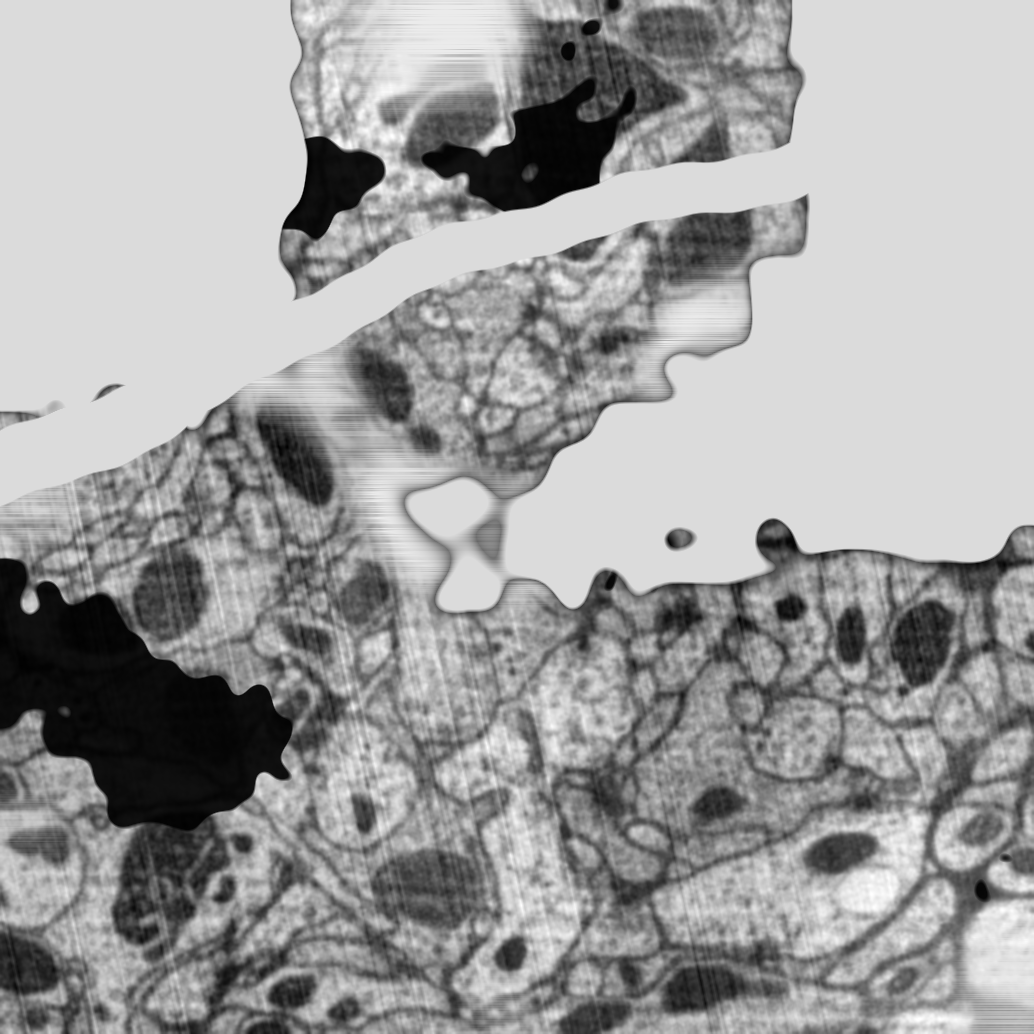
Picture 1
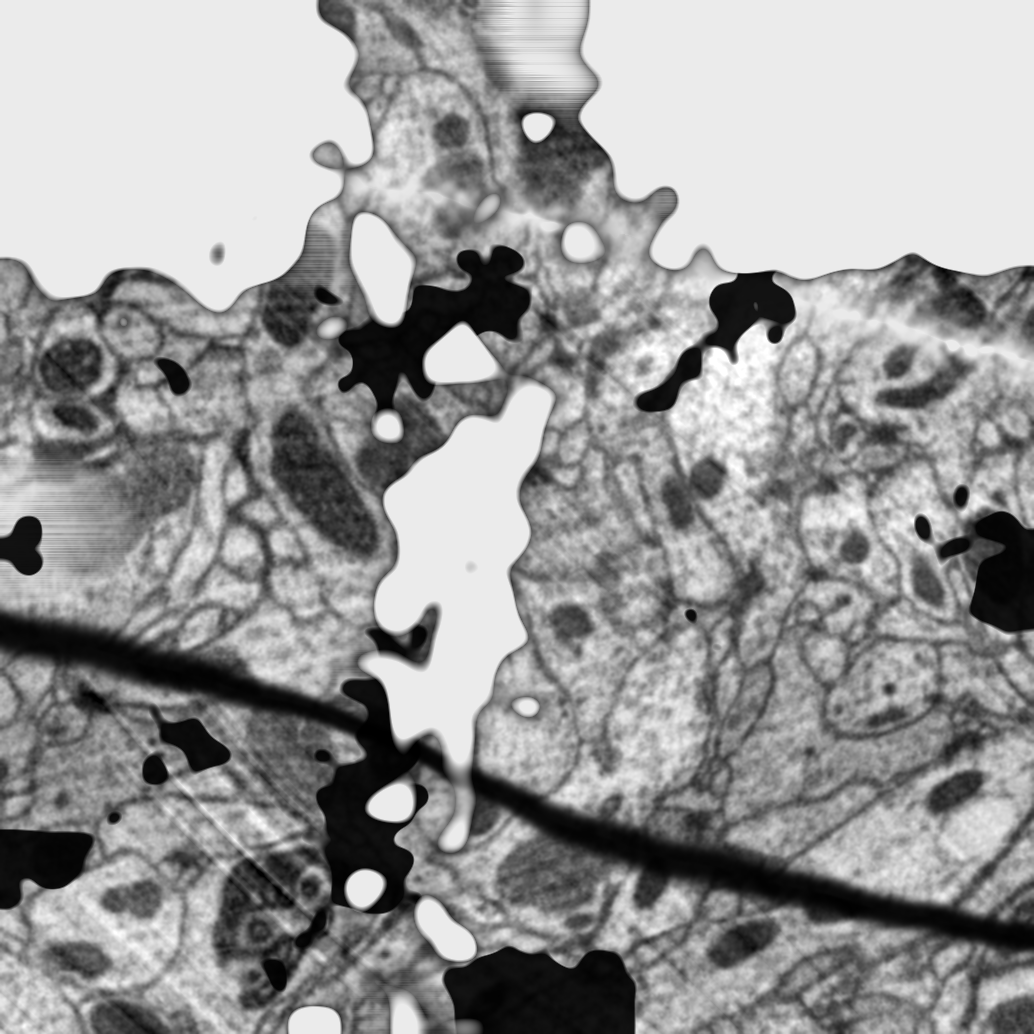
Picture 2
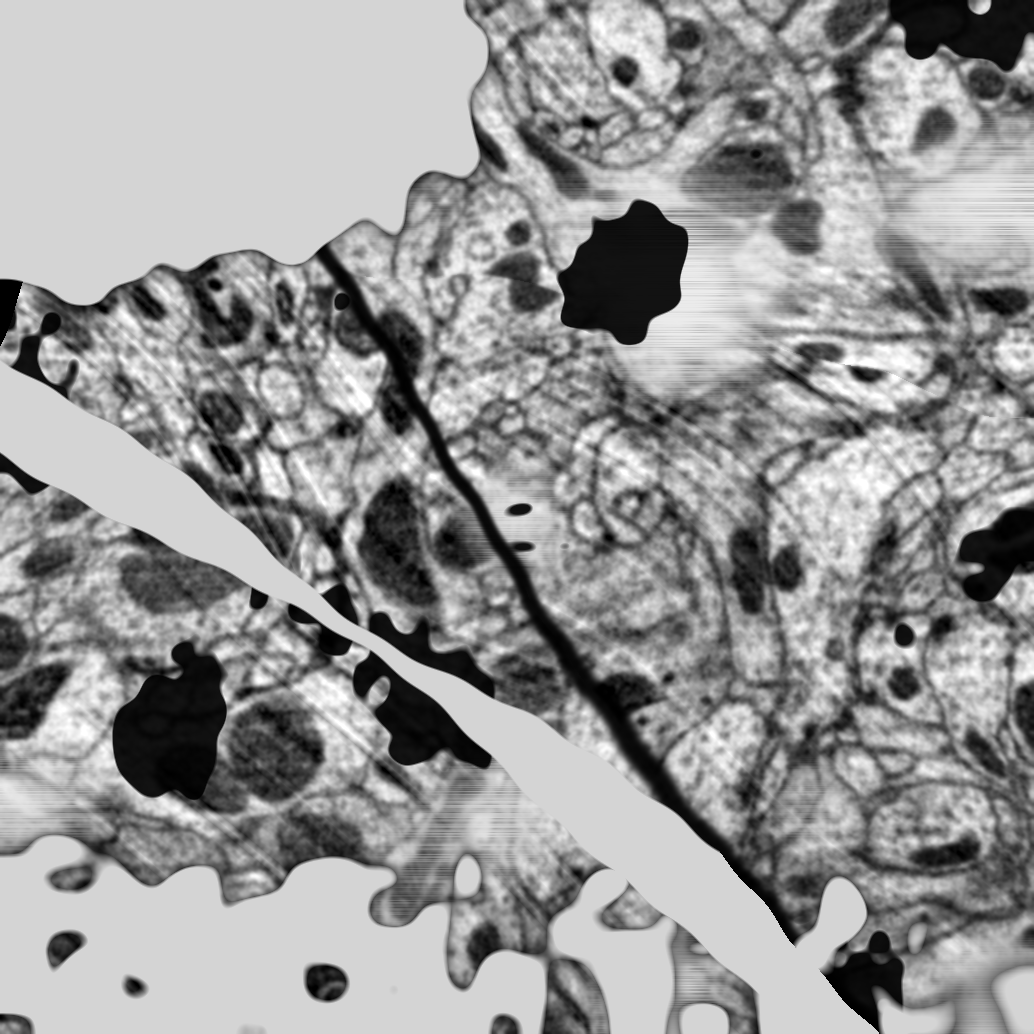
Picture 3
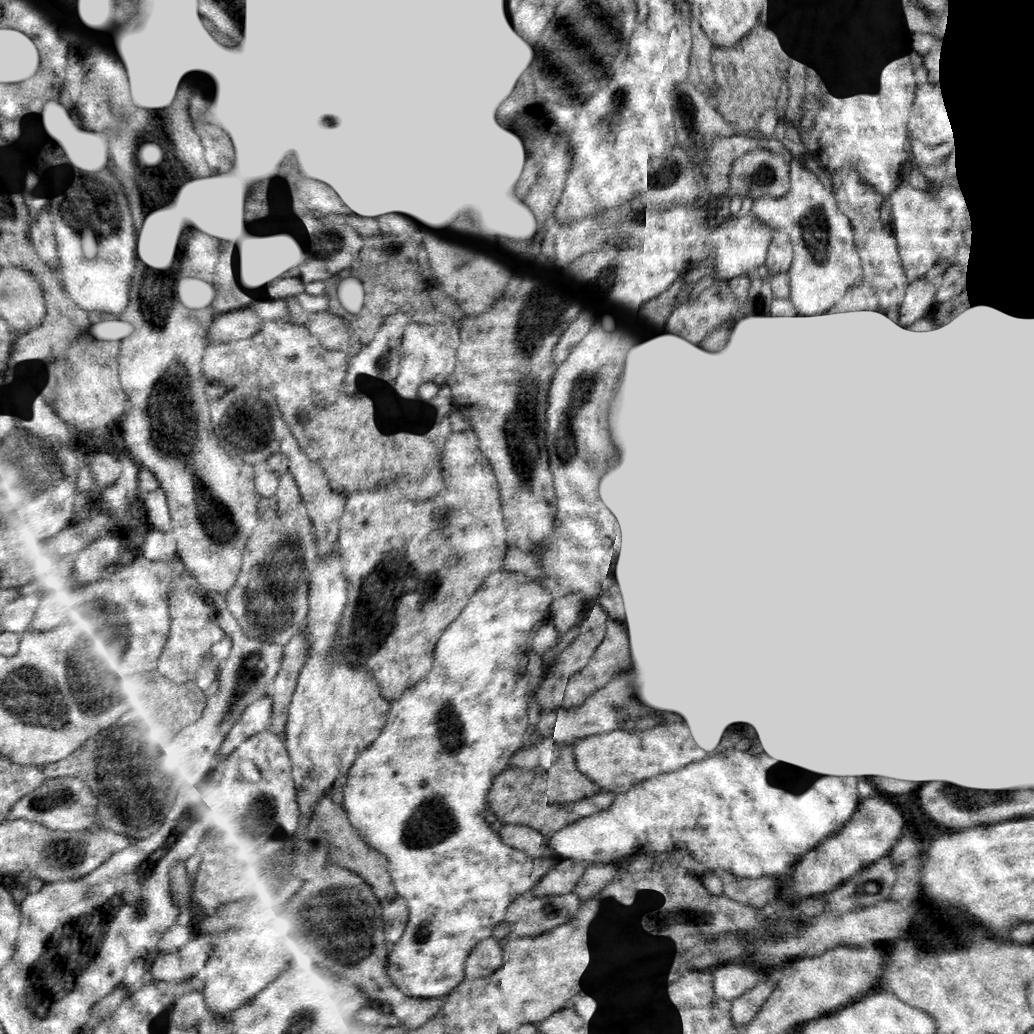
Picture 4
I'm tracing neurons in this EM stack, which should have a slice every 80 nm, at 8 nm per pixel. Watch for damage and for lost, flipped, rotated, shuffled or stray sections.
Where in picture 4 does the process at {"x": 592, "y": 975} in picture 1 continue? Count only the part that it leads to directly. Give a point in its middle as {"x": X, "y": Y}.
{"x": 487, "y": 959}

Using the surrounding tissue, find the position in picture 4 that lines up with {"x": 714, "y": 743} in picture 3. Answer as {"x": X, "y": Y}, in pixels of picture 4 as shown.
{"x": 487, "y": 628}

